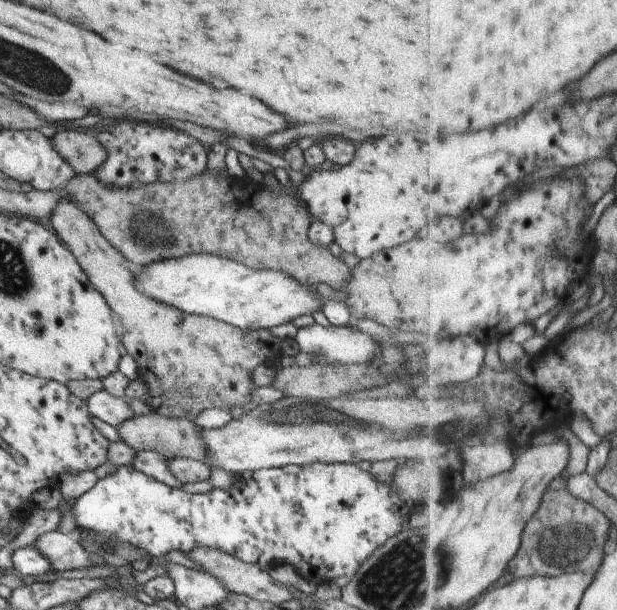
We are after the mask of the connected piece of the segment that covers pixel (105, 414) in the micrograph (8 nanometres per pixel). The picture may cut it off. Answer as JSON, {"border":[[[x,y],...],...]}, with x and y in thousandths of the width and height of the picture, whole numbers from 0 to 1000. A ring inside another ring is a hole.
{"border":[[[162,639],[138,657],[141,672],[149,684],[190,703],[193,697],[199,695],[199,690],[219,682],[203,652],[206,651],[180,649],[169,639]]]}

